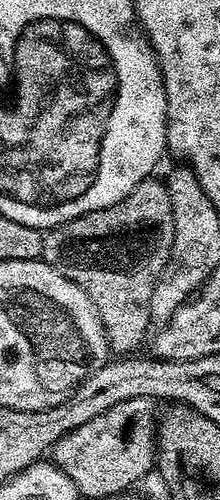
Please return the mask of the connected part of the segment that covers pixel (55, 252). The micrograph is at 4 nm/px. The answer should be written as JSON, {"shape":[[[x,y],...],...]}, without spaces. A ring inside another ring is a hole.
{"shape":[[[150,178],[139,182],[127,198],[115,202],[115,206],[107,206],[103,210],[95,210],[75,218],[71,222],[63,222],[59,226],[48,229],[47,238],[43,242],[42,257],[51,267],[59,270],[67,278],[71,278],[91,298],[95,310],[99,314],[100,331],[105,331],[114,353],[129,354],[133,347],[150,331],[149,311],[155,308],[153,292],[161,278],[161,271],[169,261],[169,251],[173,245],[173,207],[171,194],[165,189],[160,179]]]}

